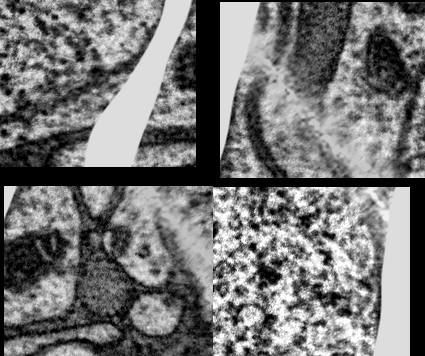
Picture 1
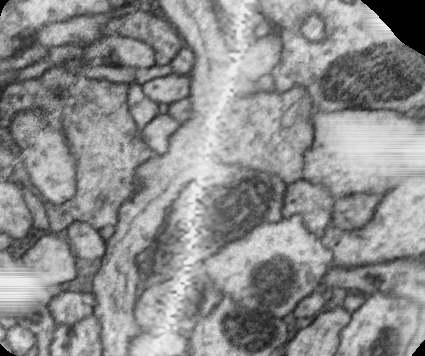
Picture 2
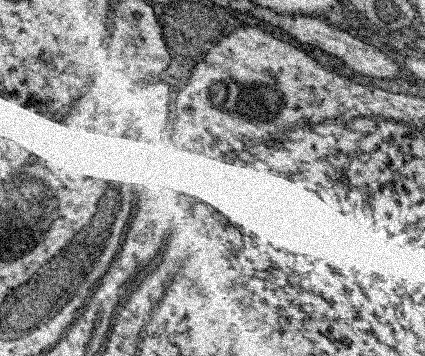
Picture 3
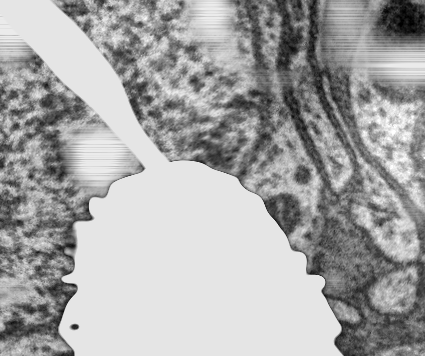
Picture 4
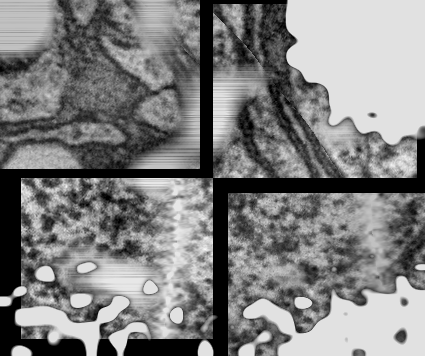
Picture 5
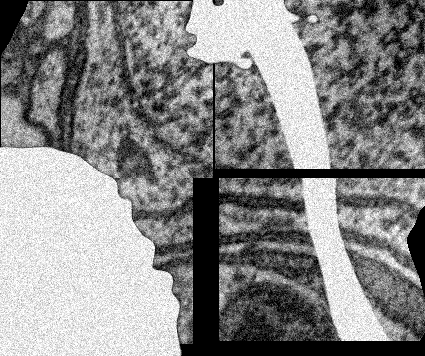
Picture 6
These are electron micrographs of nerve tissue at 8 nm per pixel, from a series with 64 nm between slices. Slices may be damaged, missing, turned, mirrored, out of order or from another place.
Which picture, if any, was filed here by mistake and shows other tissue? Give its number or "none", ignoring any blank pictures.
2

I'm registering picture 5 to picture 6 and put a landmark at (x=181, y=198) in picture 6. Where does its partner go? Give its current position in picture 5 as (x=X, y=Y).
(x=259, y=166)

